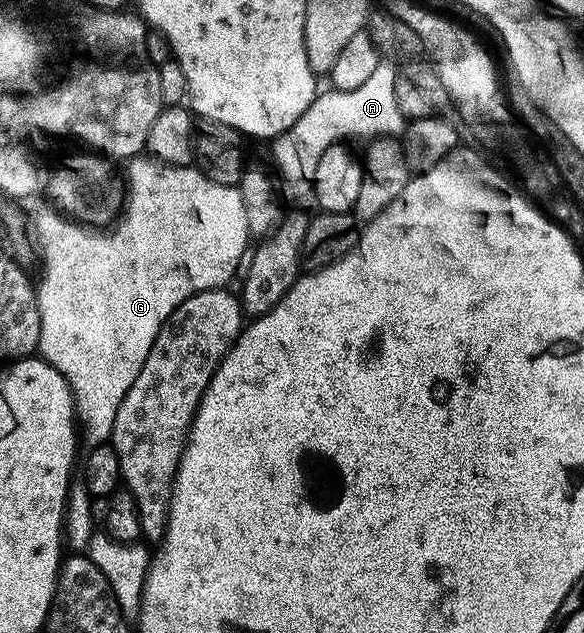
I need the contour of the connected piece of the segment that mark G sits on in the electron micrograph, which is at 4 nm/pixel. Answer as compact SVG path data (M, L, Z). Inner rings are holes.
M139 155L129 159L124 181L128 186L128 192L124 197L124 208L117 218L116 224L107 233L95 231L85 224L79 223L53 208L47 207L43 213L32 217L32 229L34 225L34 245L38 248L38 257L42 260L42 274L36 277L36 292L38 295L38 310L40 311L40 339L38 340L37 352L42 360L48 362L68 383L70 390L74 392L76 417L84 430L84 437L90 443L109 442L110 433L114 429L116 411L120 411L120 403L124 403L124 395L132 383L136 383L136 375L140 375L140 367L144 367L144 359L148 359L148 351L152 351L152 343L160 331L160 327L192 295L209 289L221 289L230 276L239 272L244 258L248 253L248 246L252 238L248 231L248 219L244 215L244 203L237 188L233 185L221 185L212 183L197 167L188 165L166 165L163 161L155 161L149 155Z

